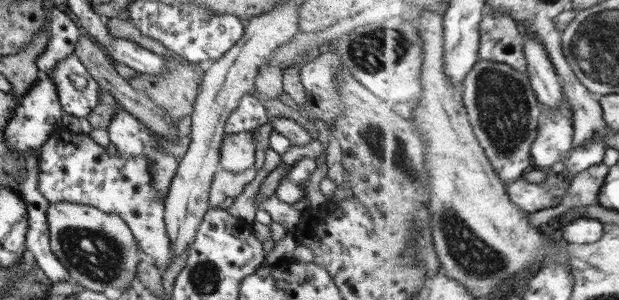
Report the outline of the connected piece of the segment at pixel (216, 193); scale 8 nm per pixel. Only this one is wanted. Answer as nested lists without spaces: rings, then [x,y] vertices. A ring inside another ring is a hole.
[[[253,168],[236,172],[236,174],[219,169],[214,178],[212,178],[209,188],[207,201],[209,207],[221,207],[222,201],[226,197],[235,198],[239,193],[242,193],[242,188],[253,181],[255,174]]]

